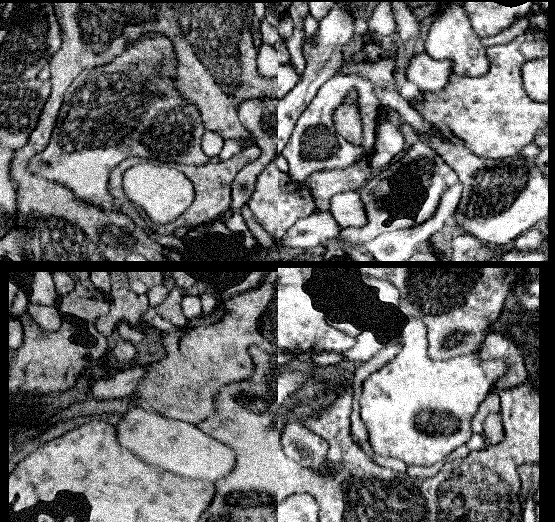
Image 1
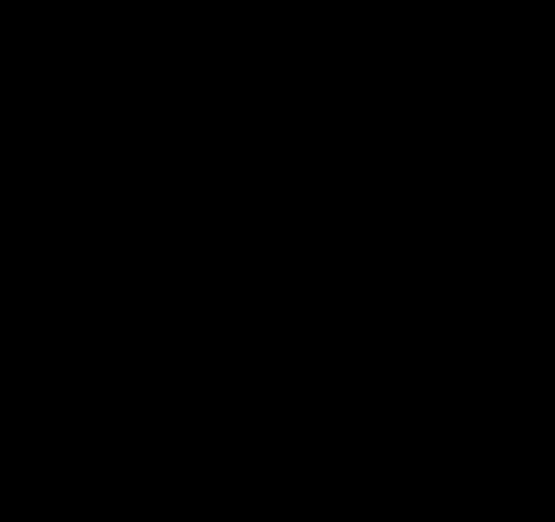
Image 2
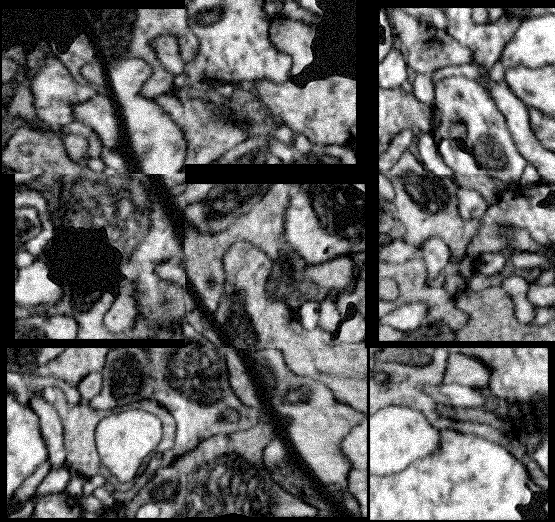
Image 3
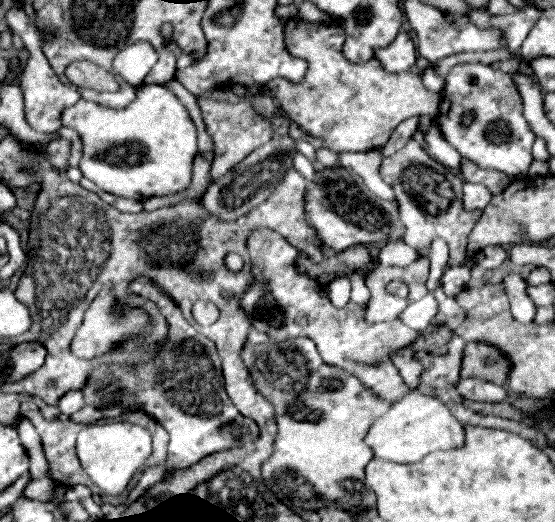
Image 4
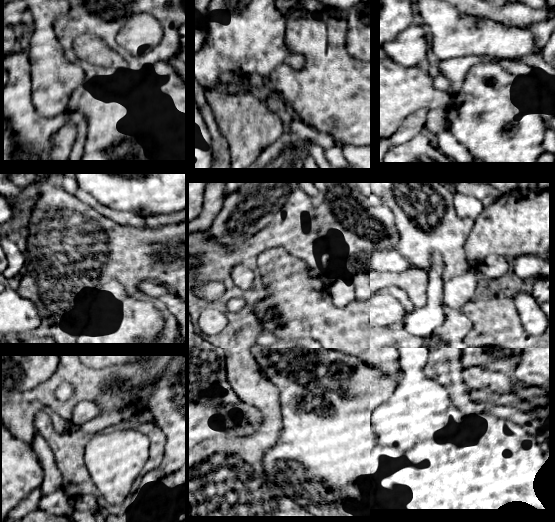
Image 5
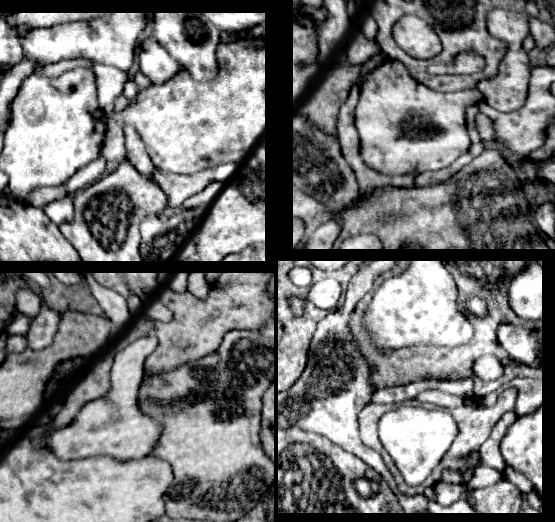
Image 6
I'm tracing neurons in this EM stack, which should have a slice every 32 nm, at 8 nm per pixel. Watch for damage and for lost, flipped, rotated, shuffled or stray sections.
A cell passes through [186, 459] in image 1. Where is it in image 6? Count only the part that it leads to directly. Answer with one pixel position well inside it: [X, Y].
[107, 426]

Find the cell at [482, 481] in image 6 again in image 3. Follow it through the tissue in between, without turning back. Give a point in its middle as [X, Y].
[58, 479]

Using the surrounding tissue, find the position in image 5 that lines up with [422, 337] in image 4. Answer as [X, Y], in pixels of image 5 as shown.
[424, 344]

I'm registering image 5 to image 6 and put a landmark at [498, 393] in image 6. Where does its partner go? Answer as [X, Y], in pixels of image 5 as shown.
[53, 418]

